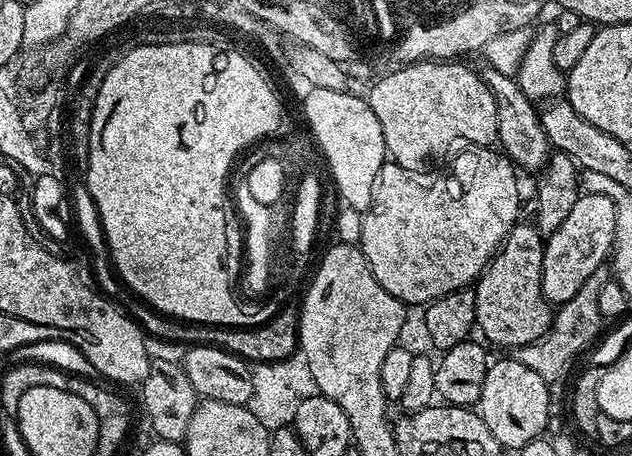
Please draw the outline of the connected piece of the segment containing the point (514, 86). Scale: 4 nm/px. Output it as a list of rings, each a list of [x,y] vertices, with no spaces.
[[[487,65],[481,66],[478,74],[488,88],[492,90],[492,96],[496,102],[496,116],[498,117],[498,133],[496,138],[499,146],[506,152],[509,159],[521,172],[543,172],[549,163],[550,144],[540,120],[541,112],[537,104],[528,99],[522,91],[517,80],[497,71]]]

